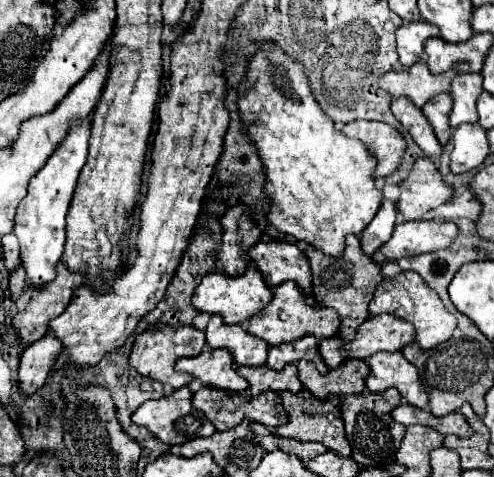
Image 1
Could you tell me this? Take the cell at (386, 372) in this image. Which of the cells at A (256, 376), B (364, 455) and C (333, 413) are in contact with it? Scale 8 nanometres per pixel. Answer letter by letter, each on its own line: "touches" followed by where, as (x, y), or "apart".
A: apart
B: touches (386, 390)
C: apart

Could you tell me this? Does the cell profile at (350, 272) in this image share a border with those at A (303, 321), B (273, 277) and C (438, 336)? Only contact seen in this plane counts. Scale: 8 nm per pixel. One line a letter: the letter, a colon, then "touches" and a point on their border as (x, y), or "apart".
A: touches (331, 308)
B: touches (311, 271)
C: touches (372, 296)

